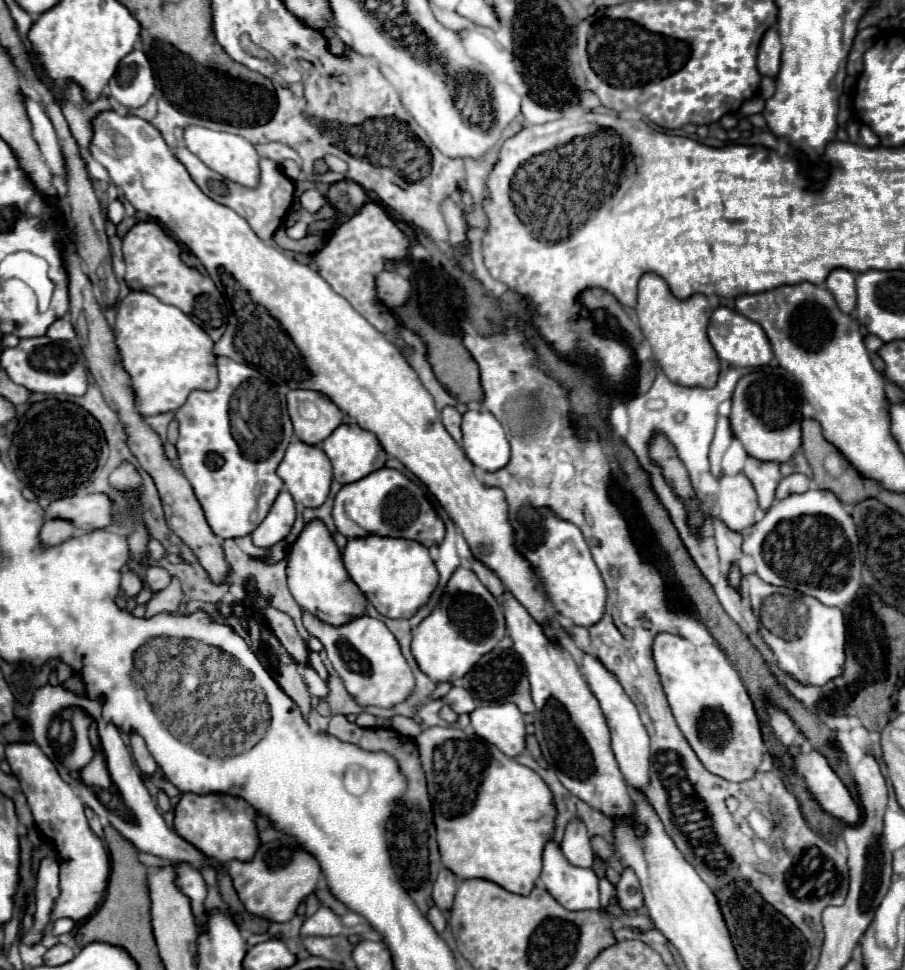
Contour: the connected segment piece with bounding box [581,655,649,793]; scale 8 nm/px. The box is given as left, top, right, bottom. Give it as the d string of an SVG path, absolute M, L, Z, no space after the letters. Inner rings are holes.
M585 655L581 661L581 673L587 679L589 689L597 697L601 711L607 719L607 725L611 729L611 743L613 743L613 753L617 757L619 769L625 777L625 781L639 793L645 793L645 787L649 783L649 735L639 719L637 707L631 703L631 699L625 695L623 687L617 683L617 679L603 667L603 663L595 661L591 655Z

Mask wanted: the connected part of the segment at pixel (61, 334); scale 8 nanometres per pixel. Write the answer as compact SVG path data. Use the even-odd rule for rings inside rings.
M57 319L49 329L47 329L47 335L55 341L59 339L75 339L75 331L71 327L71 321L69 319Z

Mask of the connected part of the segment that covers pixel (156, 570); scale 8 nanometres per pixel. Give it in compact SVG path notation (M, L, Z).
M149 567L147 575L145 575L145 585L149 585L153 589L153 593L165 589L171 583L171 575L167 569L163 567Z

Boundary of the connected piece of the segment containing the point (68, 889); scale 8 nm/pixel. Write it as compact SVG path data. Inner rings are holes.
M13 743L5 747L5 753L13 775L19 779L19 785L27 795L27 805L31 807L39 835L45 841L51 841L57 853L61 855L59 897L55 899L55 905L51 909L49 925L61 917L81 921L95 911L107 889L109 855L103 845L103 839L91 831L85 817L83 801L75 795L71 785L59 777L51 759L35 743Z

